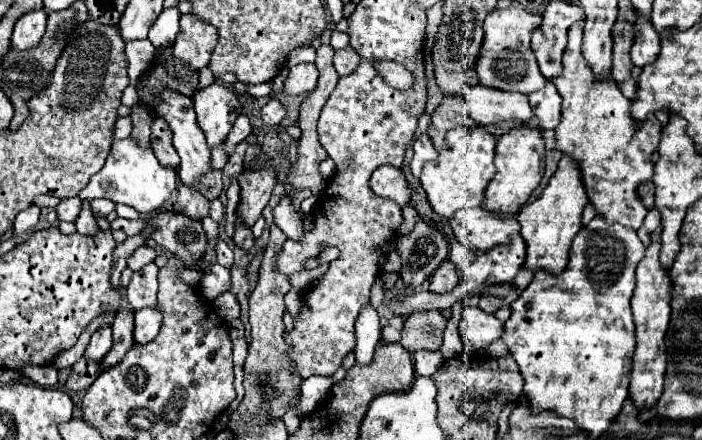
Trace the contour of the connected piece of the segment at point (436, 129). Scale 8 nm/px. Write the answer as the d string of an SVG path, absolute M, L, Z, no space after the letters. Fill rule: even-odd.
M445 97L443 103L433 113L433 123L429 127L429 137L435 143L435 149L443 149L445 133L455 127L475 127L475 123L469 119L465 111L465 99L463 97Z

